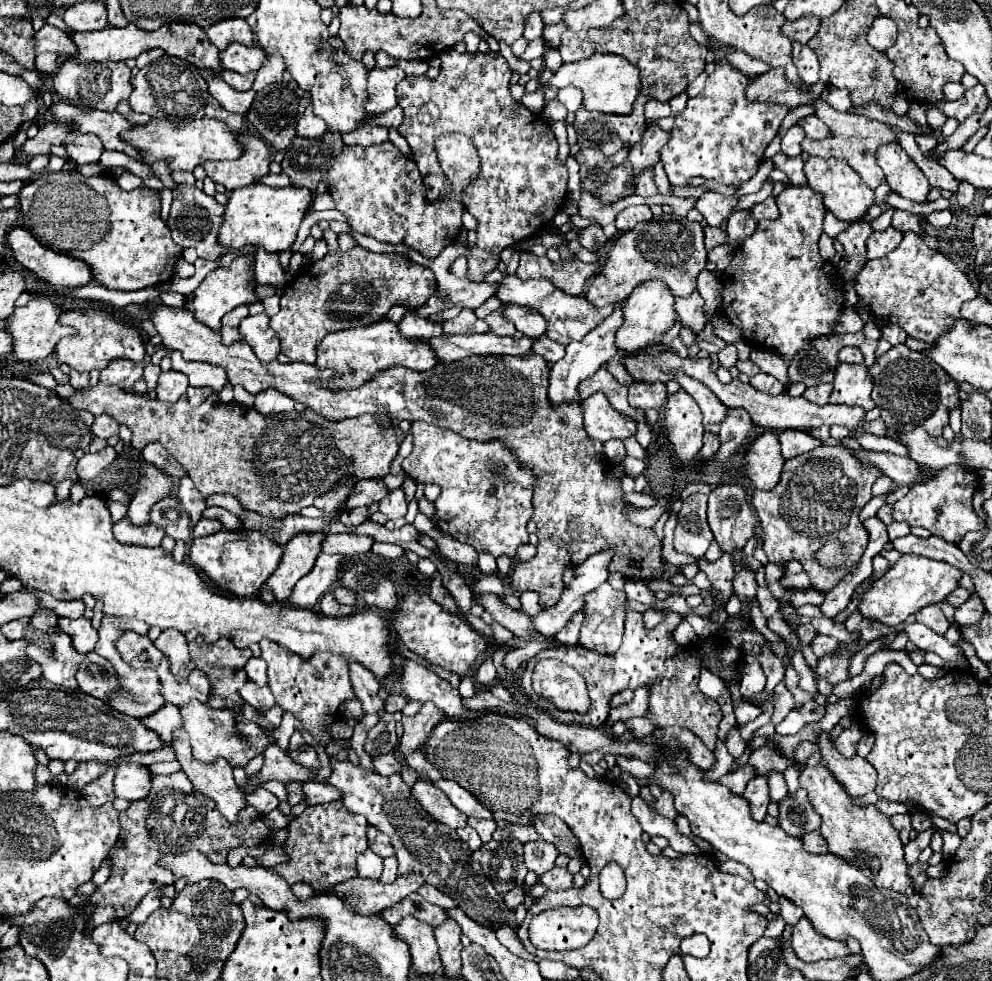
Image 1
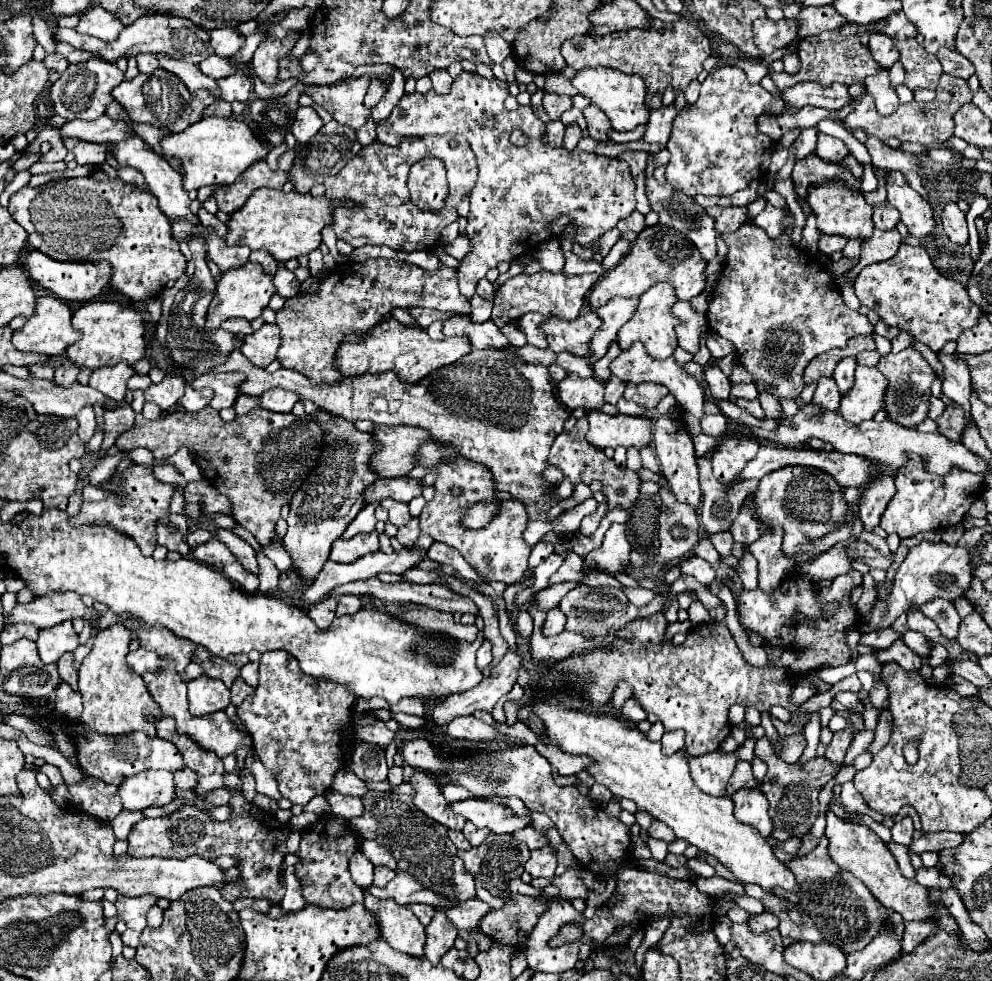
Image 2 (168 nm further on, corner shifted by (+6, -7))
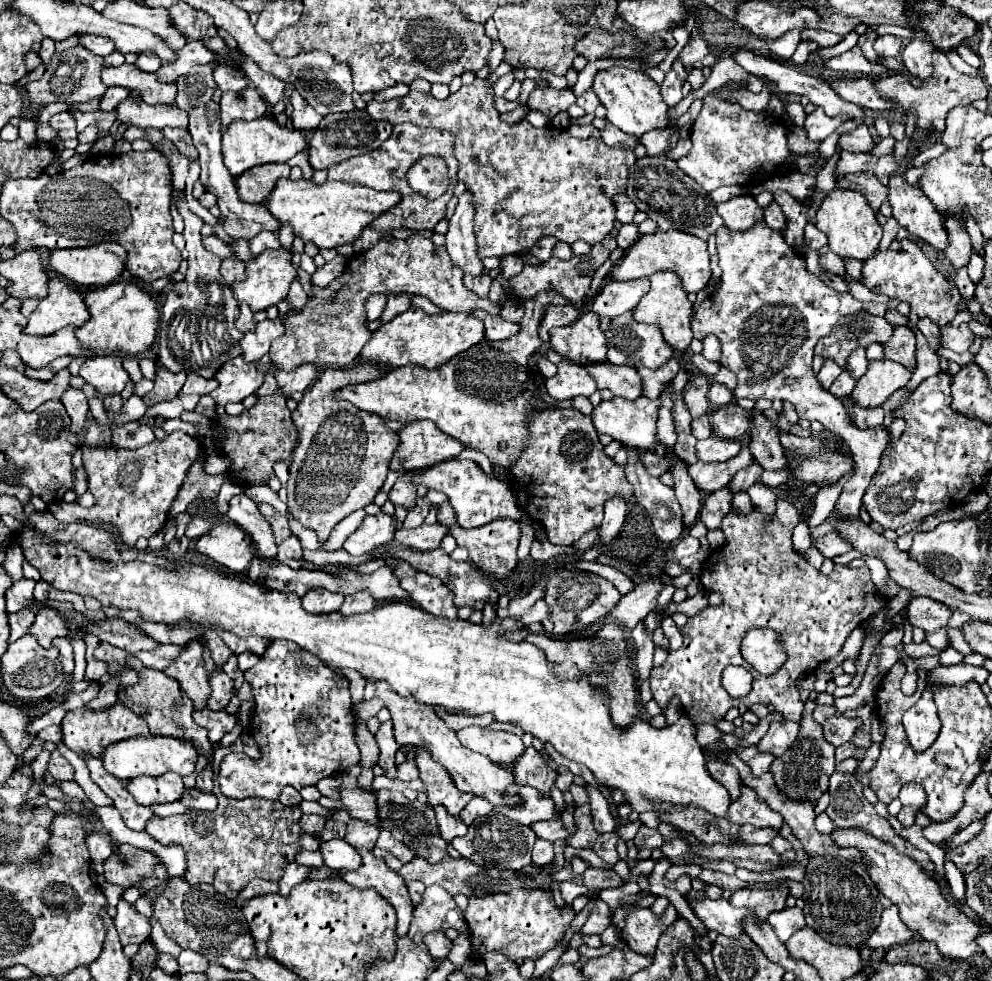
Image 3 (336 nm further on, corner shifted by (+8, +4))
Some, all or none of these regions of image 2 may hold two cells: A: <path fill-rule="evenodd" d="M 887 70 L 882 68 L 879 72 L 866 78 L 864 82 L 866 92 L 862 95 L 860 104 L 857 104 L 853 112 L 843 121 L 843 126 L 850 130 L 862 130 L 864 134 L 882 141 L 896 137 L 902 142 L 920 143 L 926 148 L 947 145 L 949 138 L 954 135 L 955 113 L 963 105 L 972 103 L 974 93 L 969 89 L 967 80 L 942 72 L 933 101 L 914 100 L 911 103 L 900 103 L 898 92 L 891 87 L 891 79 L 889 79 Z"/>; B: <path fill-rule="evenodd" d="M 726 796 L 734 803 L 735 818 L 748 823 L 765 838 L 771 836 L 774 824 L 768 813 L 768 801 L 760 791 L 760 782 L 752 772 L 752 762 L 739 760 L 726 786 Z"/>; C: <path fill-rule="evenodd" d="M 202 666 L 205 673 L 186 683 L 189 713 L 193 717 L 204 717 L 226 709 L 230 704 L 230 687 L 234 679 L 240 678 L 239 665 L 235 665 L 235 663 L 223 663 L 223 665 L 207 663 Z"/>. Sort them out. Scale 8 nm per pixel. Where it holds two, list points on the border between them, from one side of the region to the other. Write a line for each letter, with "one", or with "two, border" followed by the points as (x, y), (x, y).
A: two, border (866, 92), (874, 99), (876, 109), (883, 115), (893, 112), (900, 103)
B: two, border (759, 788), (738, 788), (730, 796)
C: two, border (203, 674), (219, 679), (229, 688)

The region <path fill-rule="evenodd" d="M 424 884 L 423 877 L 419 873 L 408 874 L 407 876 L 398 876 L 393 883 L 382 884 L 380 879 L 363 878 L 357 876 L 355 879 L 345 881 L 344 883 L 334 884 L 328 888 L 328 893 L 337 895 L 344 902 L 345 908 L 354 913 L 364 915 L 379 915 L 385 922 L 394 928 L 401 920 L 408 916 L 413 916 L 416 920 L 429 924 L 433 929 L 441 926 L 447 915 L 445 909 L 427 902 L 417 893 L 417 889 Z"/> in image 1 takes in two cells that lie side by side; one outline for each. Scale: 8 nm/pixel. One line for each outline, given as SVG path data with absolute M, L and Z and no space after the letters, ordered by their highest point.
M419 873L398 876L393 883L386 884L382 884L380 879L357 876L344 883L334 884L327 892L337 895L344 902L345 908L354 913L378 915L409 894L417 893L422 884L423 877Z
M409 894L404 900L400 900L397 904L392 907L385 908L378 914L394 928L396 924L399 924L401 920L408 916L413 916L416 920L424 922L424 924L429 924L433 929L441 926L445 920L447 920L447 915L445 914L445 909L436 906L433 903L427 902L419 894Z

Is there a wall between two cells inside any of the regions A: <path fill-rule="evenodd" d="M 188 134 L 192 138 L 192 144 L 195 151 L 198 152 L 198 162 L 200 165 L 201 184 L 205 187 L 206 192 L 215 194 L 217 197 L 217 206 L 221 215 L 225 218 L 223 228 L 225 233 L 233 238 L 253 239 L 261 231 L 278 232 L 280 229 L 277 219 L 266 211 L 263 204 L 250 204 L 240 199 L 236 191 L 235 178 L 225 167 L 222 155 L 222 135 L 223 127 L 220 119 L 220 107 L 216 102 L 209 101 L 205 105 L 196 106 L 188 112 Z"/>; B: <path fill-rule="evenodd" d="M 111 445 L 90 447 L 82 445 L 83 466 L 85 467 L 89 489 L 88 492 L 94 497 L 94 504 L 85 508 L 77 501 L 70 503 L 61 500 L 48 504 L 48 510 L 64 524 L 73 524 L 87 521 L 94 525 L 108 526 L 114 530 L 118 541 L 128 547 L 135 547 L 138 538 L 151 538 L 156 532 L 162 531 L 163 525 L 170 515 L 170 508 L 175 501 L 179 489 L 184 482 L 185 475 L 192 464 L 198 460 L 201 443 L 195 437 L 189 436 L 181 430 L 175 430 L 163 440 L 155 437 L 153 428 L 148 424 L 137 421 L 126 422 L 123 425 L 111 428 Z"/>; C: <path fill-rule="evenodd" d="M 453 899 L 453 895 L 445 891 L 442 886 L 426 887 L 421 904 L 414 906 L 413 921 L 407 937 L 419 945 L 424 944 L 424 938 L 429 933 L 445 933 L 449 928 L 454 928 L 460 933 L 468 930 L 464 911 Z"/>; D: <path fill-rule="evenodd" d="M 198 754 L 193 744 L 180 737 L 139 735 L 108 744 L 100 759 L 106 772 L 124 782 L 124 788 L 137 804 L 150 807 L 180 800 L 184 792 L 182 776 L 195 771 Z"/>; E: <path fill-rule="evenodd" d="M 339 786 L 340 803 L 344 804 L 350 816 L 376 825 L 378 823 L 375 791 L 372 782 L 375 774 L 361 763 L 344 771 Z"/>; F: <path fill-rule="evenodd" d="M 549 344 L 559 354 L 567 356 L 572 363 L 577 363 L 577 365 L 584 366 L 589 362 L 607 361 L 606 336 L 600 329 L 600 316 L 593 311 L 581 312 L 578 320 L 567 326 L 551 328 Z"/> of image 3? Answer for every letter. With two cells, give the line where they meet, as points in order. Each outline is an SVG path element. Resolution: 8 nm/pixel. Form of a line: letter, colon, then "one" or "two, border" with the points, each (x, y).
A: one
B: two, border (156, 439), (141, 447), (132, 449), (111, 445)
C: one
D: two, border (181, 776), (176, 772), (166, 771), (161, 775), (136, 775), (124, 782)
E: two, border (362, 767), (357, 776), (357, 782), (373, 793)
F: one

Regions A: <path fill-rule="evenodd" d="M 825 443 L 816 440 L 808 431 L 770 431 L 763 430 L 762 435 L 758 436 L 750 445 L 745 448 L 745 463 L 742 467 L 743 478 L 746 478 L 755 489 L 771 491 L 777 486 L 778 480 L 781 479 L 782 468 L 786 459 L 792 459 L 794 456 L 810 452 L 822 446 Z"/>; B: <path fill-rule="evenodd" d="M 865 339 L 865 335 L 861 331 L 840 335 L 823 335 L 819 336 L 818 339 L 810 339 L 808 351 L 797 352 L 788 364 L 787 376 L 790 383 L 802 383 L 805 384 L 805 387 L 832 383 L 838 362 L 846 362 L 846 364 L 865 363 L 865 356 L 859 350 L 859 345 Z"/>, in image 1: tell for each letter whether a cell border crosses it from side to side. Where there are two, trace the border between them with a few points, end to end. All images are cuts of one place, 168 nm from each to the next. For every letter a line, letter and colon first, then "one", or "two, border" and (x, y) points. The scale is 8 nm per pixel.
A: two, border (777, 432), (780, 452), (786, 458)
B: two, border (858, 347), (845, 345), (837, 353), (838, 361)

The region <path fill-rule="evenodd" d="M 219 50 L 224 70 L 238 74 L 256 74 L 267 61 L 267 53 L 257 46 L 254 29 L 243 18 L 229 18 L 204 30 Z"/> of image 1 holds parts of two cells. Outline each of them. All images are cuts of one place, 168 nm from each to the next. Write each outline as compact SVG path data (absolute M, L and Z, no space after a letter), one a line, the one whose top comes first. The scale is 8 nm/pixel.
M229 18L212 24L204 30L213 46L223 52L233 43L256 47L254 29L243 18Z
M239 43L229 45L219 54L223 69L234 70L238 74L256 74L267 61L267 57L261 47L247 47Z

